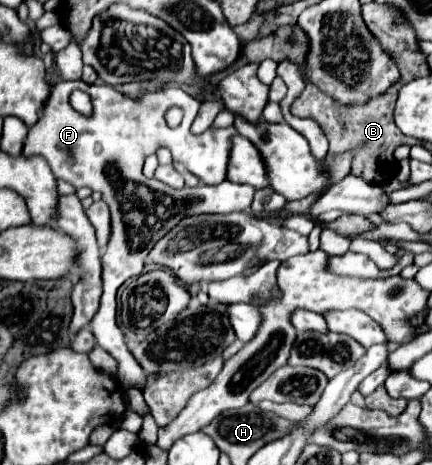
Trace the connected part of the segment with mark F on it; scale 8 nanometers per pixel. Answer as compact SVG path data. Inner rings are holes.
M82 80L60 82L52 88L48 102L42 106L40 118L30 128L24 142L26 154L42 154L54 176L70 182L76 190L88 186L102 192L102 200L108 204L112 214L112 232L102 256L102 282L104 294L100 310L90 322L98 346L102 346L110 356L118 360L118 380L124 386L146 386L146 372L130 354L124 342L124 332L116 324L116 292L132 276L140 276L144 268L144 258L154 248L154 244L164 238L176 222L176 206L162 204L162 182L150 180L142 174L142 164L148 154L158 148L168 146L174 160L184 165L194 176L204 180L204 184L218 184L226 180L230 144L238 134L234 126L228 128L208 128L204 134L192 134L190 126L196 118L196 100L176 86L166 86L158 92L148 92L134 100L124 96L106 84L88 86ZM82 90L92 98L94 116L84 118L70 106L70 94ZM170 106L180 106L184 110L184 120L178 128L170 128L164 114Z

